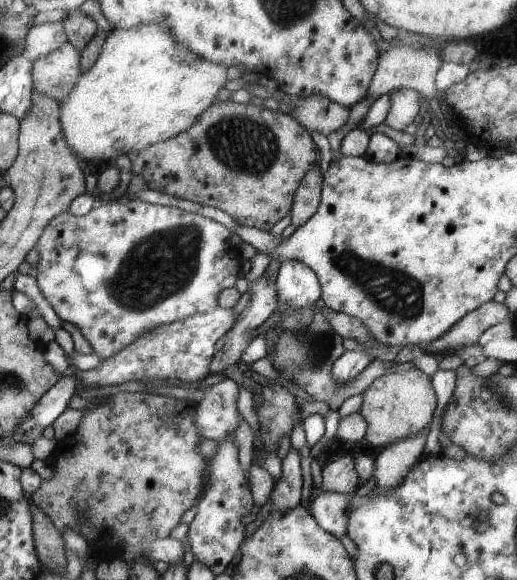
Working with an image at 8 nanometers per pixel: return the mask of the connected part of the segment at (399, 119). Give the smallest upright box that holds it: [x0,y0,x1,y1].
[384,89,422,131]

